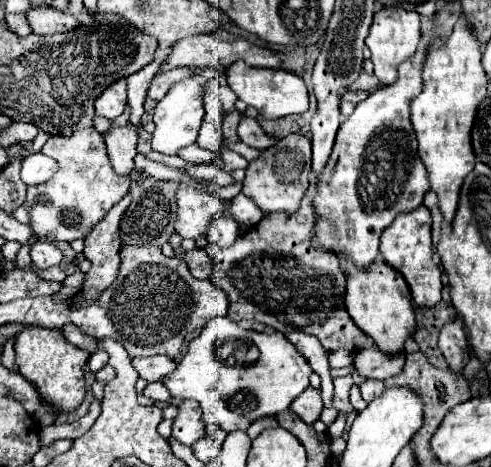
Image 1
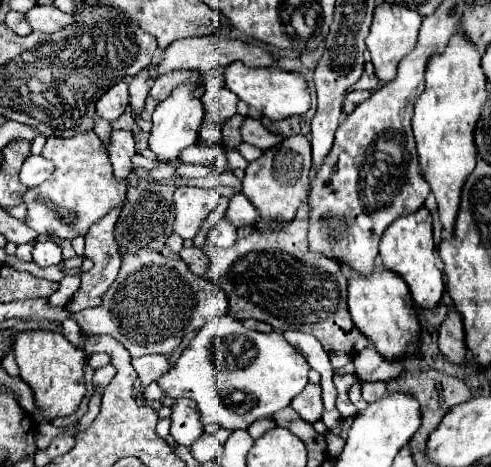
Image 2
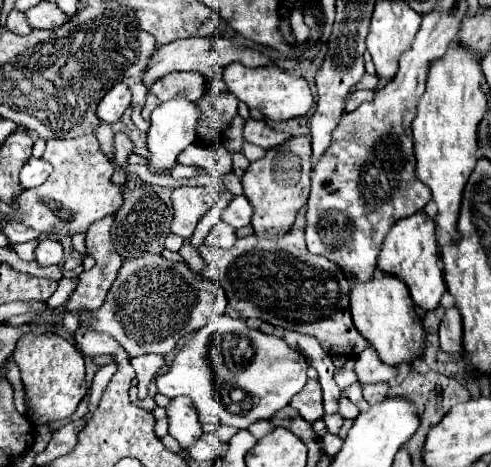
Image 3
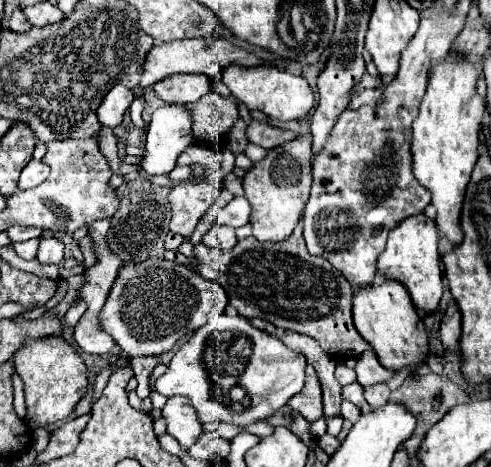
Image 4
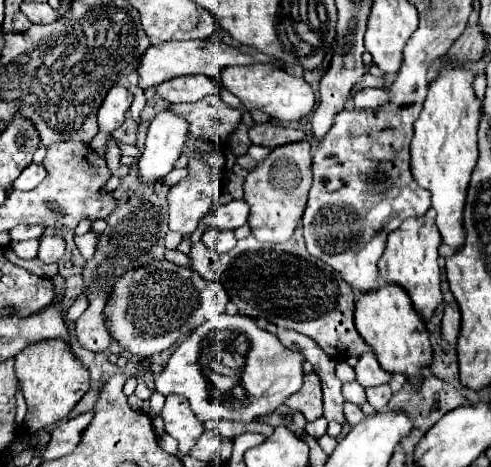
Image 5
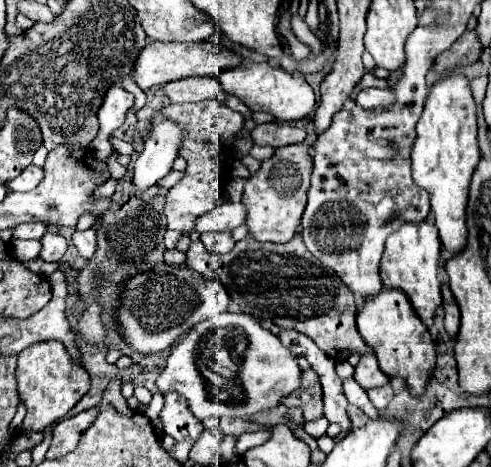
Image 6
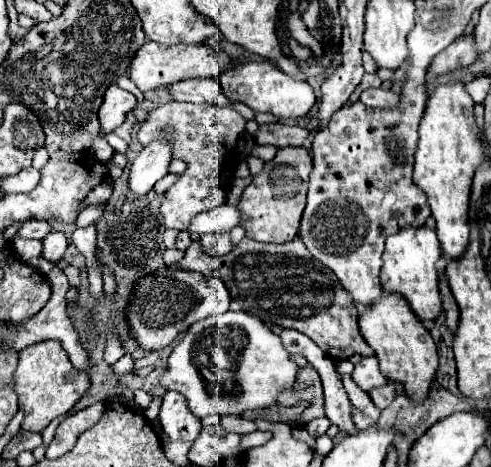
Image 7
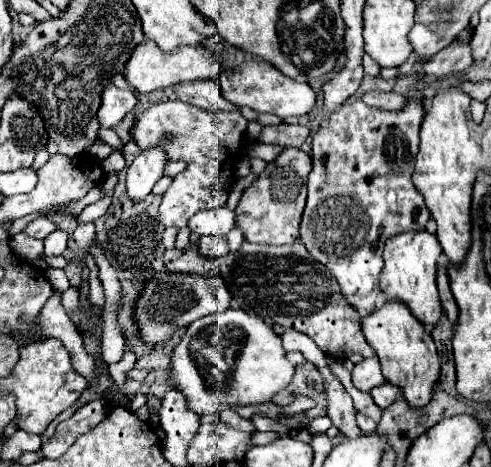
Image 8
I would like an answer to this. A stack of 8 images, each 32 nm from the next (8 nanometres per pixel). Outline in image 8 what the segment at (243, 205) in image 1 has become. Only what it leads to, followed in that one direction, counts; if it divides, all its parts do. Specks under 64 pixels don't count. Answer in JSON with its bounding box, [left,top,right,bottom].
[188,204,236,236]

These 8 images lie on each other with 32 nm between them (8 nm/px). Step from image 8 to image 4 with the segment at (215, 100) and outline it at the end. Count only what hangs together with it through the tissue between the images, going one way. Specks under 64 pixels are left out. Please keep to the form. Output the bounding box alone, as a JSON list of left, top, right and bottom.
[152,74,212,102]

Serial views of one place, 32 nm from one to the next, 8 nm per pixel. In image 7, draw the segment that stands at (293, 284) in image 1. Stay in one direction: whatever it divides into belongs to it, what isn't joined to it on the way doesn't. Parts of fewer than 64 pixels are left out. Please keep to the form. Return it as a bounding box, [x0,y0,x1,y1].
[174,236,374,362]

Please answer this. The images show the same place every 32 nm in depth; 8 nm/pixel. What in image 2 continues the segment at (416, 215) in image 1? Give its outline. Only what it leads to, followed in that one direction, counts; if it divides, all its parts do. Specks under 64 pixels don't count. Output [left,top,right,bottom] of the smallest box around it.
[380,206,444,308]

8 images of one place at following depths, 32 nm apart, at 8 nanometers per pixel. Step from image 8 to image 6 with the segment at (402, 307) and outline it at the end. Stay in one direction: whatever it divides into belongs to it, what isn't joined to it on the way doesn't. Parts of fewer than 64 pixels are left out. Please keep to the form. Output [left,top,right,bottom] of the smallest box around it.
[356,288,436,396]

